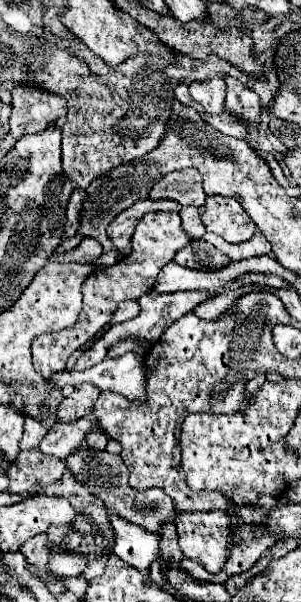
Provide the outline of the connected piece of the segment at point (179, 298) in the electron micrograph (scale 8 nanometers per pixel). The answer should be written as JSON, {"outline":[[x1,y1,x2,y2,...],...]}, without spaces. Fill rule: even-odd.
{"outline":[[148,291,146,295,142,295,138,301,140,301,140,315,130,319,130,321,124,321,124,323,116,323,112,325,90,349,84,349,82,355,78,357,76,361,76,369,78,371,84,371,96,363,100,363,104,357,106,357,106,351,116,345,118,341,124,341,124,339,138,339,138,341,144,341,146,345,152,345,160,339,160,335,166,331,166,327,170,327,170,323,174,323,174,319,190,313,198,303,206,301,210,297,208,291,178,291,178,293,156,293,156,291]]}

